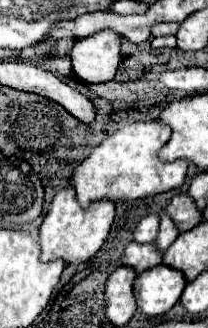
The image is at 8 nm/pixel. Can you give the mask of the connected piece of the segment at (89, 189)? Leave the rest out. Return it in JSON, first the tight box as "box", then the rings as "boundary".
{"box":[72,121,188,207],"boundary":[[[138,121],[124,125],[110,137],[106,137],[76,169],[72,175],[72,187],[78,193],[78,203],[88,207],[92,201],[110,199],[110,201],[132,201],[158,193],[166,193],[182,187],[186,179],[188,163],[184,159],[162,163],[158,151],[168,143],[172,129],[160,121]]]}

